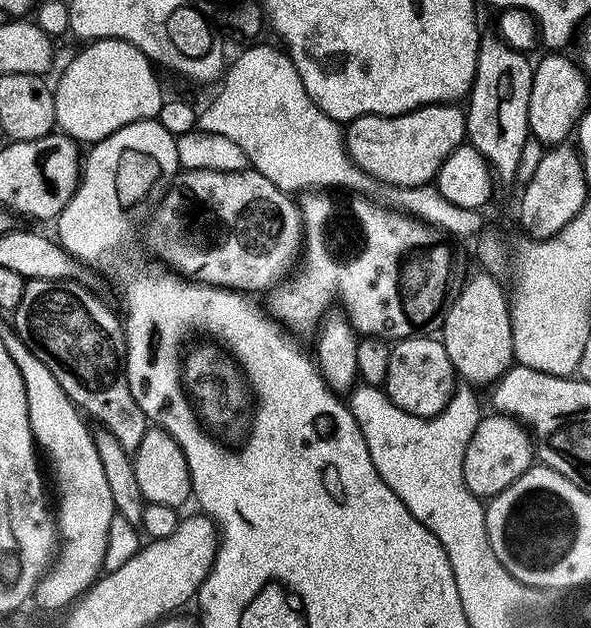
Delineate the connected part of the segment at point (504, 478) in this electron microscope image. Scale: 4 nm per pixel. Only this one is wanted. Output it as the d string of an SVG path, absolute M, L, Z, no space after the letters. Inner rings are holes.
M492 412L477 423L465 451L465 487L480 499L496 497L533 465L533 438L514 417Z

